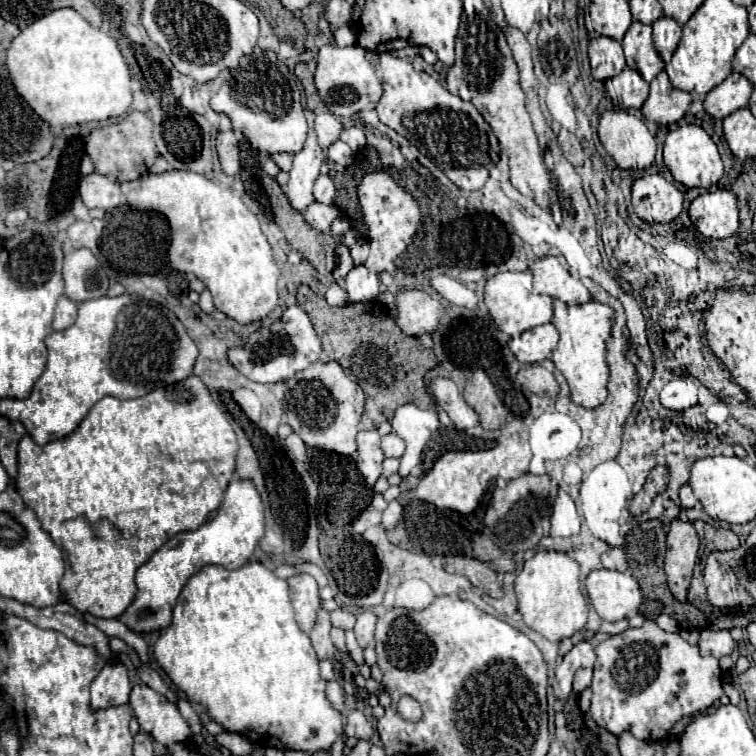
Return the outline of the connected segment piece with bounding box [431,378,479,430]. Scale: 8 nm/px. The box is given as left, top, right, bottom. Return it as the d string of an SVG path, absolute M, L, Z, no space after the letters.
M437 378L435 382L431 382L431 388L435 394L435 400L445 408L445 412L449 414L449 418L453 420L457 430L467 430L467 428L479 426L477 412L457 392L455 382L451 382L447 378Z

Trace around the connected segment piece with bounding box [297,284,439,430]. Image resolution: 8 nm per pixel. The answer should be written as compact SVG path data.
M299 286L299 306L311 318L315 332L323 344L329 360L337 360L365 392L365 412L361 426L375 430L379 424L389 422L399 406L415 404L429 408L431 398L425 388L425 374L439 364L433 350L427 350L419 338L411 338L399 330L387 308L379 302L357 302L345 306L329 306L325 298L313 294L309 286Z

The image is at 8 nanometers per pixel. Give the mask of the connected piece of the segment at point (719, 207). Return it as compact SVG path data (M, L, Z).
M729 188L705 192L691 202L691 222L709 238L729 238L739 228L737 196Z

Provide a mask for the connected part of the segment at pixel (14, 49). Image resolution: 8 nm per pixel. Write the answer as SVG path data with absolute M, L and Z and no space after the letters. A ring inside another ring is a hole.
M59 8L51 14L29 24L7 50L7 70L13 78L17 92L23 100L51 126L73 126L81 122L103 122L119 118L129 112L131 94L131 72L117 46L117 40L99 28L93 28L77 10Z

